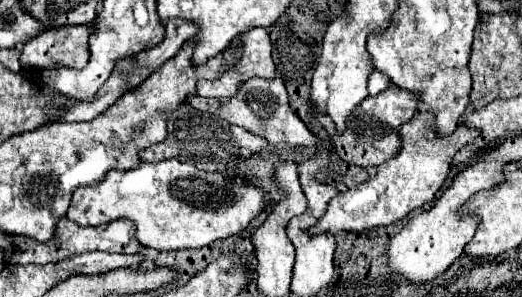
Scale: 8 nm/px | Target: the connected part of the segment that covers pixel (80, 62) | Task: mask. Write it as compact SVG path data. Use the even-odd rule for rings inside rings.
M63 25L45 29L35 39L27 41L21 51L21 67L69 65L85 67L89 61L89 35L95 25Z

